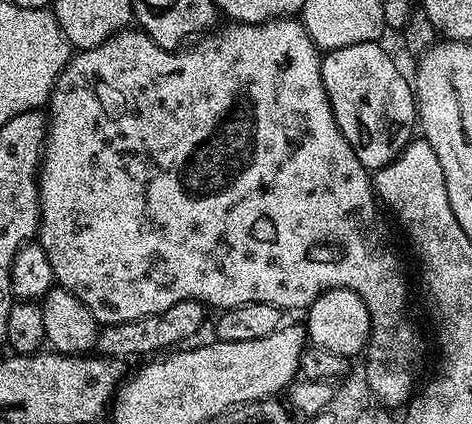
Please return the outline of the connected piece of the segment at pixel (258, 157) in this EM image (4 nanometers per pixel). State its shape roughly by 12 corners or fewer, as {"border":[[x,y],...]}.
{"border":[[301,20],[127,27],[48,102],[37,244],[99,326],[410,285]]}

